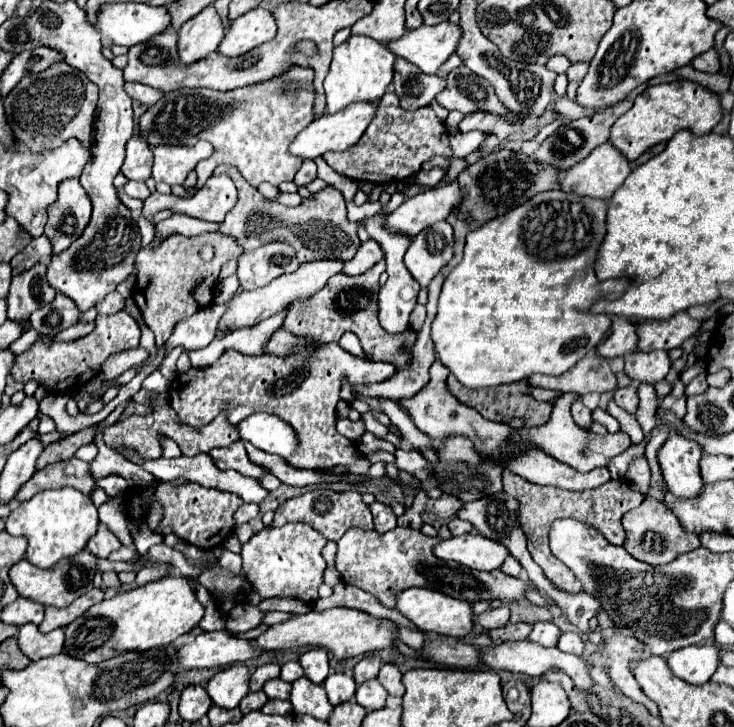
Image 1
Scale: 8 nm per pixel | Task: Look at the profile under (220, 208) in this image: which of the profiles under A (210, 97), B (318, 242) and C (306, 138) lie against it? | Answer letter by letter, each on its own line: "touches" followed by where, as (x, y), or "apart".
A: touches (205, 182)
B: touches (236, 192)
C: apart

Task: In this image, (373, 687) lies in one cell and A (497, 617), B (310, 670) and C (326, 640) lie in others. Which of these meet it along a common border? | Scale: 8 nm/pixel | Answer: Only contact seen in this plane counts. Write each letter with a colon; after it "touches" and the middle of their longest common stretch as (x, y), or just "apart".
A: apart
B: apart
C: apart

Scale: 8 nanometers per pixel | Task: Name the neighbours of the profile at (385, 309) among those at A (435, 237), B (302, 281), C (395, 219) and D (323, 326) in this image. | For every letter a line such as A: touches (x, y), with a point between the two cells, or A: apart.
A: touches (407, 267)
B: apart
C: touches (390, 232)
D: touches (379, 321)

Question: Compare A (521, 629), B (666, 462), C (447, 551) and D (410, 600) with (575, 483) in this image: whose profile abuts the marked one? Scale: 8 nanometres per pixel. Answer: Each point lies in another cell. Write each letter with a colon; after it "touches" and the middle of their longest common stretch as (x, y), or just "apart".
A: apart
B: apart
C: apart
D: apart

